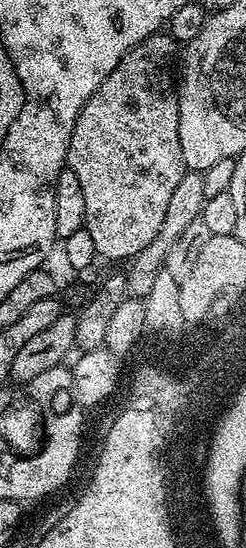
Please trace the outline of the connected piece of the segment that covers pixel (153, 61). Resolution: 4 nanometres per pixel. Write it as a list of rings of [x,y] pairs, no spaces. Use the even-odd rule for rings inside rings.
[[[160,31],[149,35],[144,41],[133,46],[123,56],[121,63],[117,63],[117,67],[113,67],[113,71],[109,71],[105,83],[101,83],[101,87],[97,87],[97,91],[93,91],[93,95],[85,103],[85,107],[81,107],[81,111],[77,115],[77,123],[73,127],[73,135],[69,139],[66,168],[71,169],[73,175],[77,175],[77,180],[81,182],[81,191],[85,195],[83,224],[89,231],[89,236],[93,238],[93,247],[100,258],[108,257],[111,261],[124,260],[123,262],[134,259],[140,253],[148,252],[158,242],[155,240],[158,239],[163,224],[168,224],[169,219],[165,215],[165,210],[169,208],[169,198],[173,196],[173,190],[177,187],[177,183],[181,183],[185,172],[183,156],[181,155],[181,139],[179,138],[179,94],[177,92],[176,69],[177,43],[172,39],[171,34]]]

